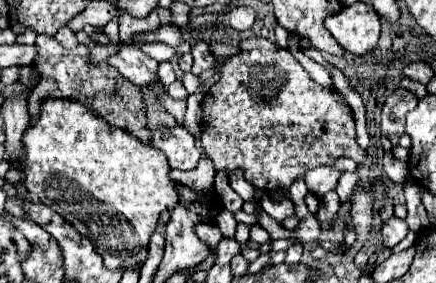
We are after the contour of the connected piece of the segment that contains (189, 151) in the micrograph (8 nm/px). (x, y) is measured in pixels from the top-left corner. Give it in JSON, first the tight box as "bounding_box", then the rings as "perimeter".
{"bounding_box":[145,85,201,171],"perimeter":[[[151,85],[145,91],[147,105],[147,121],[153,133],[153,145],[161,149],[171,165],[171,169],[189,171],[195,169],[201,157],[201,151],[195,147],[193,137],[177,125],[177,121],[155,101],[155,95],[163,91],[163,85]]]}

